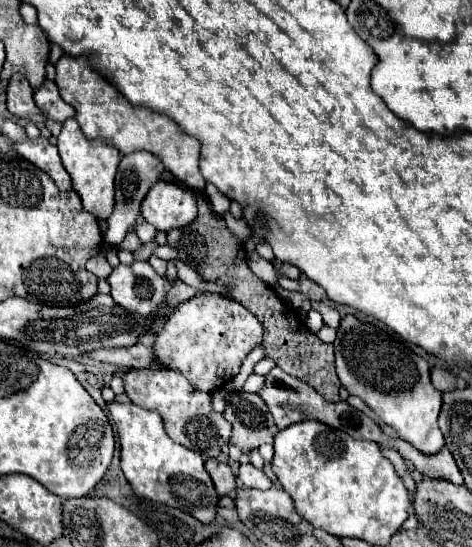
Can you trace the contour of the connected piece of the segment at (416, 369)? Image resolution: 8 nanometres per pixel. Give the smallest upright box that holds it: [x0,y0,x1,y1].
[334,315,444,455]

